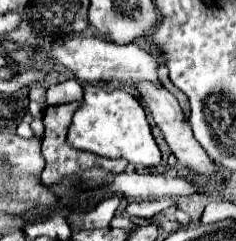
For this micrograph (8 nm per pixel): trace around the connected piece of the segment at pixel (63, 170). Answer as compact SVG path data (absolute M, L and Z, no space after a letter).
M69 103L69 105L57 105L57 107L47 107L45 109L45 117L43 117L43 125L45 125L45 137L43 137L43 145L41 145L41 153L45 157L45 169L41 173L41 183L47 187L59 185L65 177L79 177L81 173L85 173L87 169L99 167L105 169L107 173L123 173L127 169L127 161L125 159L105 159L87 151L77 151L73 147L69 147L65 143L65 133L67 127L71 125L71 117L77 111L81 103Z

